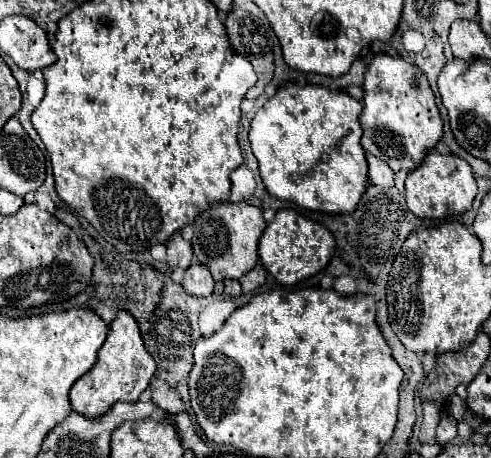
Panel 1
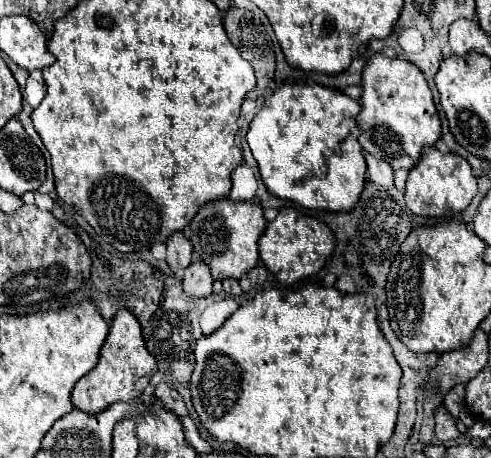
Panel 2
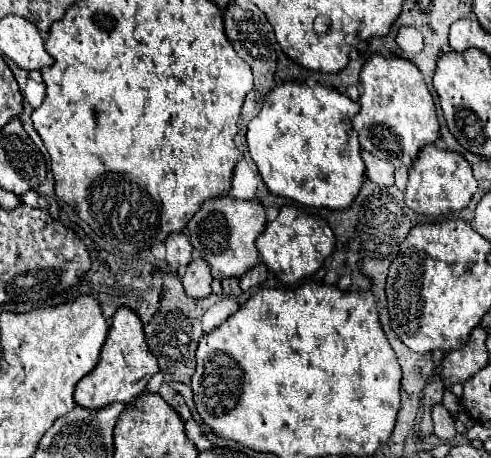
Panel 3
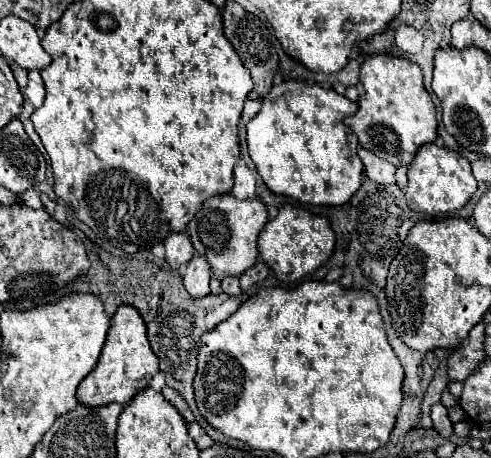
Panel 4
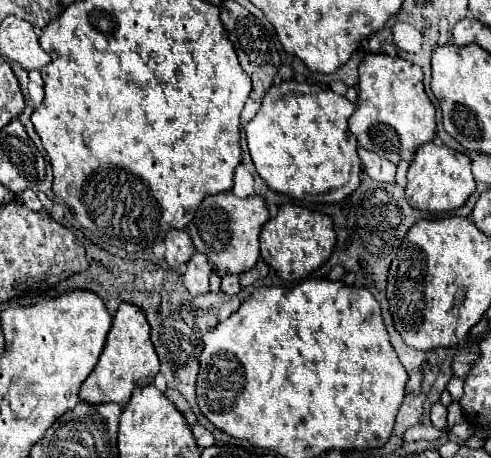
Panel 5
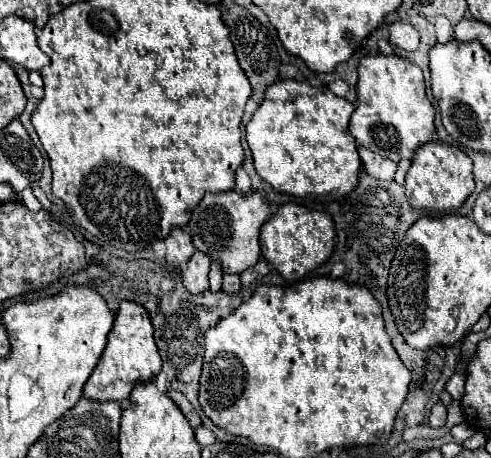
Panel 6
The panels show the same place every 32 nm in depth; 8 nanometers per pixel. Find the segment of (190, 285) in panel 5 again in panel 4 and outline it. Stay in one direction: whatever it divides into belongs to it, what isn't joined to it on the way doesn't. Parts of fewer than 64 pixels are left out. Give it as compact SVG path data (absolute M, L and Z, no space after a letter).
M194 256L188 266L186 266L186 274L184 274L184 288L190 296L206 296L210 294L210 288L208 288L208 282L210 282L210 276L212 276L212 270L210 270L210 264L206 262L204 256Z

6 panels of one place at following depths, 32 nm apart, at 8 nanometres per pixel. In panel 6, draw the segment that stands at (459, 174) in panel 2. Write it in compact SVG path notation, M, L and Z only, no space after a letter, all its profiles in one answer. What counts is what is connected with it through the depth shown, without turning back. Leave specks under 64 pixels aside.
M428 142L422 144L412 158L412 166L406 174L406 196L414 208L426 210L452 210L458 208L474 192L474 174L472 160L452 144Z

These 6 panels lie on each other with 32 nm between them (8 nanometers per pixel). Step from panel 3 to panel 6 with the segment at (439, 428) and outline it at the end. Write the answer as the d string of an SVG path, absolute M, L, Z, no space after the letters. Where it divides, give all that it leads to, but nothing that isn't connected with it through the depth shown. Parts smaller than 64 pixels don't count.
M436 402L436 404L432 406L428 424L430 424L432 428L444 428L444 424L446 424L446 406L444 406L442 402Z

